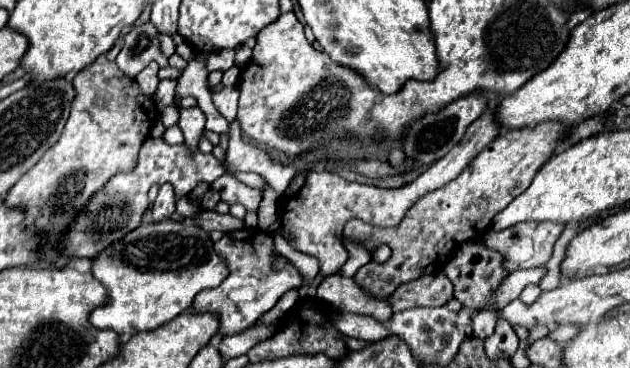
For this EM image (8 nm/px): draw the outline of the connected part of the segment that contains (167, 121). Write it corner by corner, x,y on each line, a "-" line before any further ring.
169,106
160,110
160,121
165,128
169,128
176,124
179,120
179,110
176,107

